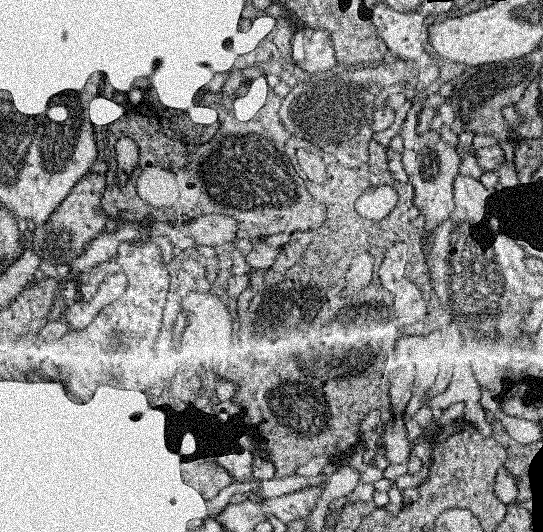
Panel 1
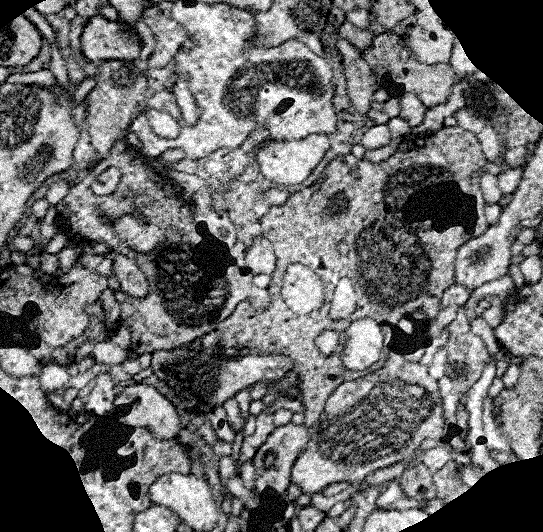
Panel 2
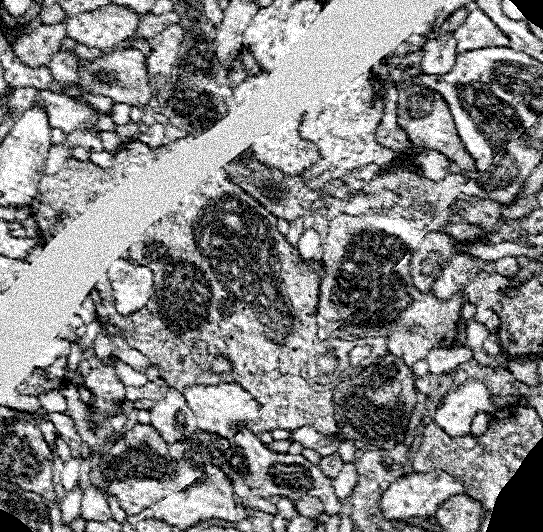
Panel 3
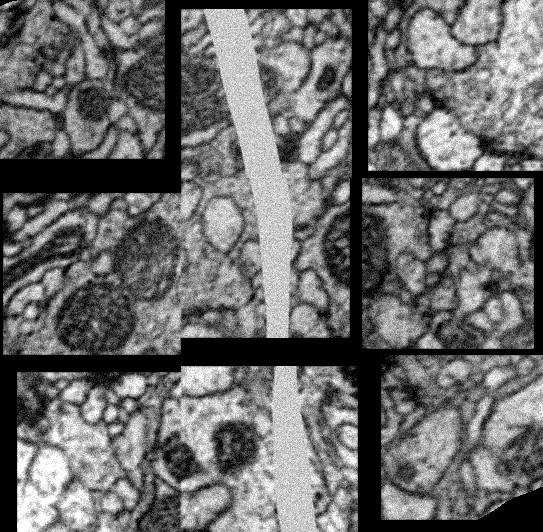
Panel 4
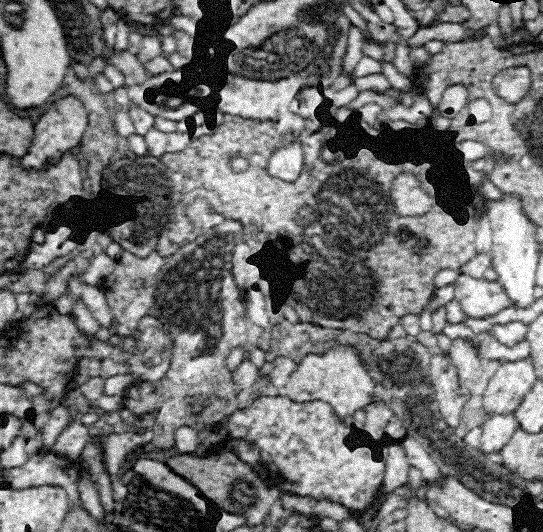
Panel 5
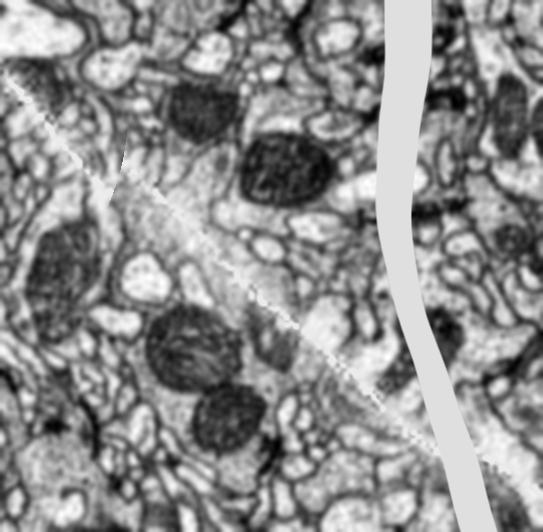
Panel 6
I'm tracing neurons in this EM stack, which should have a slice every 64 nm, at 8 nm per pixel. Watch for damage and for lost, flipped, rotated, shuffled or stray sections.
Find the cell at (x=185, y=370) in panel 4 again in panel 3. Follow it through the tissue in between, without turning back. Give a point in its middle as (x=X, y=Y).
(x=275, y=143)

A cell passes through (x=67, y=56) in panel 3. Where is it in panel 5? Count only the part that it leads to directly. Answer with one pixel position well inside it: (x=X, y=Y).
(x=514, y=333)

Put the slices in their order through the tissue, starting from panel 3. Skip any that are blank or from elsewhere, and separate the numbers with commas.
3, 5, 1, 6, 2, 4

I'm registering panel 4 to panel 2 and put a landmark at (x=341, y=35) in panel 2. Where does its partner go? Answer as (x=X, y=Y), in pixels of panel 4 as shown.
(x=138, y=497)

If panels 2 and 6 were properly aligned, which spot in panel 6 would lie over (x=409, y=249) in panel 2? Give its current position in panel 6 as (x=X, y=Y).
(x=193, y=377)

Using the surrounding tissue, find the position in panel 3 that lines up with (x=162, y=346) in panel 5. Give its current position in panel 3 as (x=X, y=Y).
(x=420, y=261)

